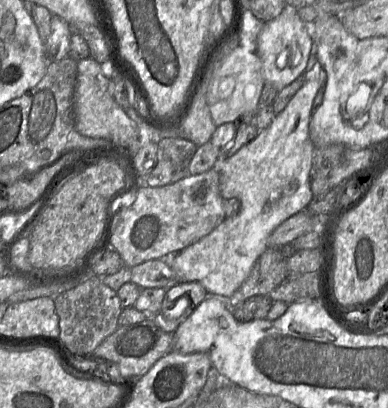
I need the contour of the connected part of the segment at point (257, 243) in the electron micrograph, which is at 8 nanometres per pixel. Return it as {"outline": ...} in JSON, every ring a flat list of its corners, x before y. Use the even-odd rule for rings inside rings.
{"outline":[[322,68,318,79,306,80,285,109,275,116,269,127,260,130,255,139,230,157,222,157,221,152,221,158,213,167,220,174,220,194,224,199,237,198,240,201,240,210,236,215,226,218,211,233,174,256,159,258,165,260,174,270,177,283,199,282,209,294,229,298,248,278,259,256,269,248,271,233,284,220,306,210,313,198,310,171,315,145,310,137,310,120,315,96,326,81,327,75]]}

